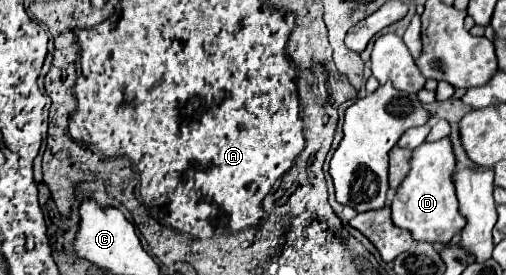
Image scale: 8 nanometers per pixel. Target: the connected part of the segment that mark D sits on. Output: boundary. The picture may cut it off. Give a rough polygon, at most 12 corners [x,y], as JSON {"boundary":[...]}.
{"boundary":[[450,140],[414,150],[390,202],[414,240],[446,246],[464,226]]}

